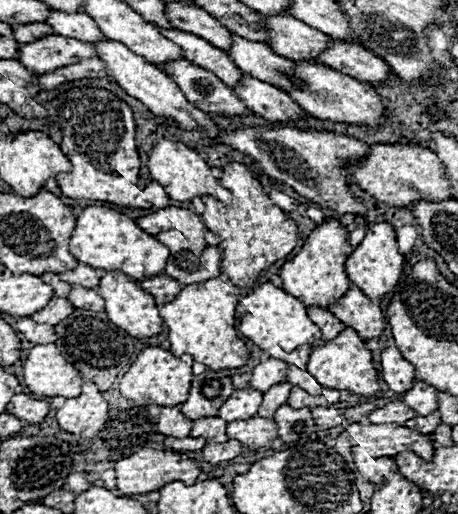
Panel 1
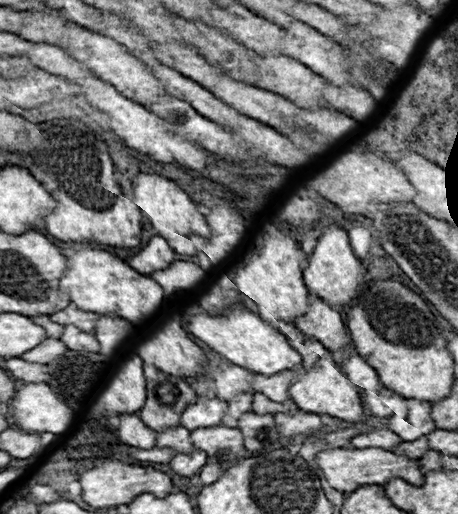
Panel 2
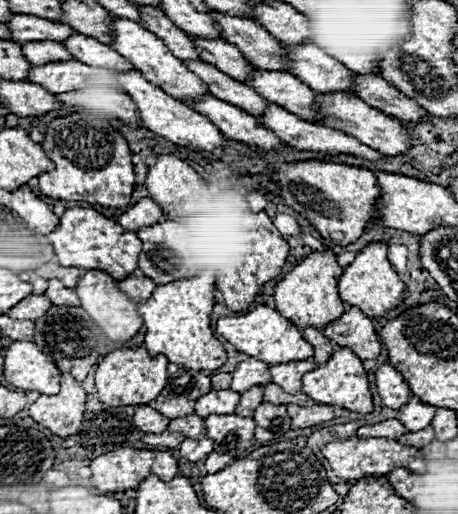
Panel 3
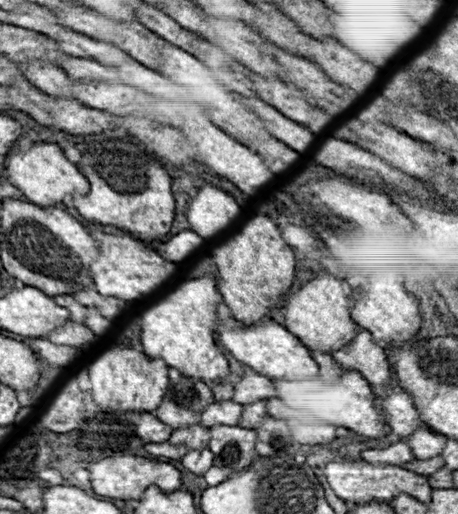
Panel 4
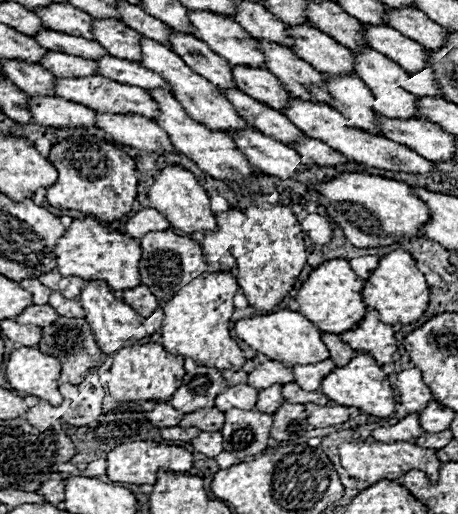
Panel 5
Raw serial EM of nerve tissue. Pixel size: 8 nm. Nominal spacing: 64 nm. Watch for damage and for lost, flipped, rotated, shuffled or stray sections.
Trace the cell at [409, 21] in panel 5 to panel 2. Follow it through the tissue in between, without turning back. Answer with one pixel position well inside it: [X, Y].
[344, 1]

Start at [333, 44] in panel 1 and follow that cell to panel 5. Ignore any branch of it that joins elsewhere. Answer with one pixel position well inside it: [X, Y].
[452, 119]

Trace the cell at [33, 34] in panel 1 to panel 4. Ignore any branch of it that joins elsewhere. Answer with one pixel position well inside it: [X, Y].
[81, 70]

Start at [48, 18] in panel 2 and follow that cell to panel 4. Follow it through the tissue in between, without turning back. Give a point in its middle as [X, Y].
[144, 47]

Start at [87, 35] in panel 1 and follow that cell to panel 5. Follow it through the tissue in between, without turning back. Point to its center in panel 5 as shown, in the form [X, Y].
[131, 73]

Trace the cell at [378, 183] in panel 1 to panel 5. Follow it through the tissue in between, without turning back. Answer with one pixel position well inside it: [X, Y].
[457, 224]

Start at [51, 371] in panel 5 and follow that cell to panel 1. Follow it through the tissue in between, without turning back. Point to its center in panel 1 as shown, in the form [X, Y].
[47, 373]

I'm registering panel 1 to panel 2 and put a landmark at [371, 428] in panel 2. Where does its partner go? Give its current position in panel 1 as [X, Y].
[388, 404]

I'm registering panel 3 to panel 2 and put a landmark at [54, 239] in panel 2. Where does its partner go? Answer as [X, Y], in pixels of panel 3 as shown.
[42, 195]

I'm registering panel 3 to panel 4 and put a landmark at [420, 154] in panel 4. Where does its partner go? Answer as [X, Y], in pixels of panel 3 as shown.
[407, 135]

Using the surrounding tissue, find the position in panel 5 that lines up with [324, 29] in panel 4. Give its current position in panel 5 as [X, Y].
[285, 8]

